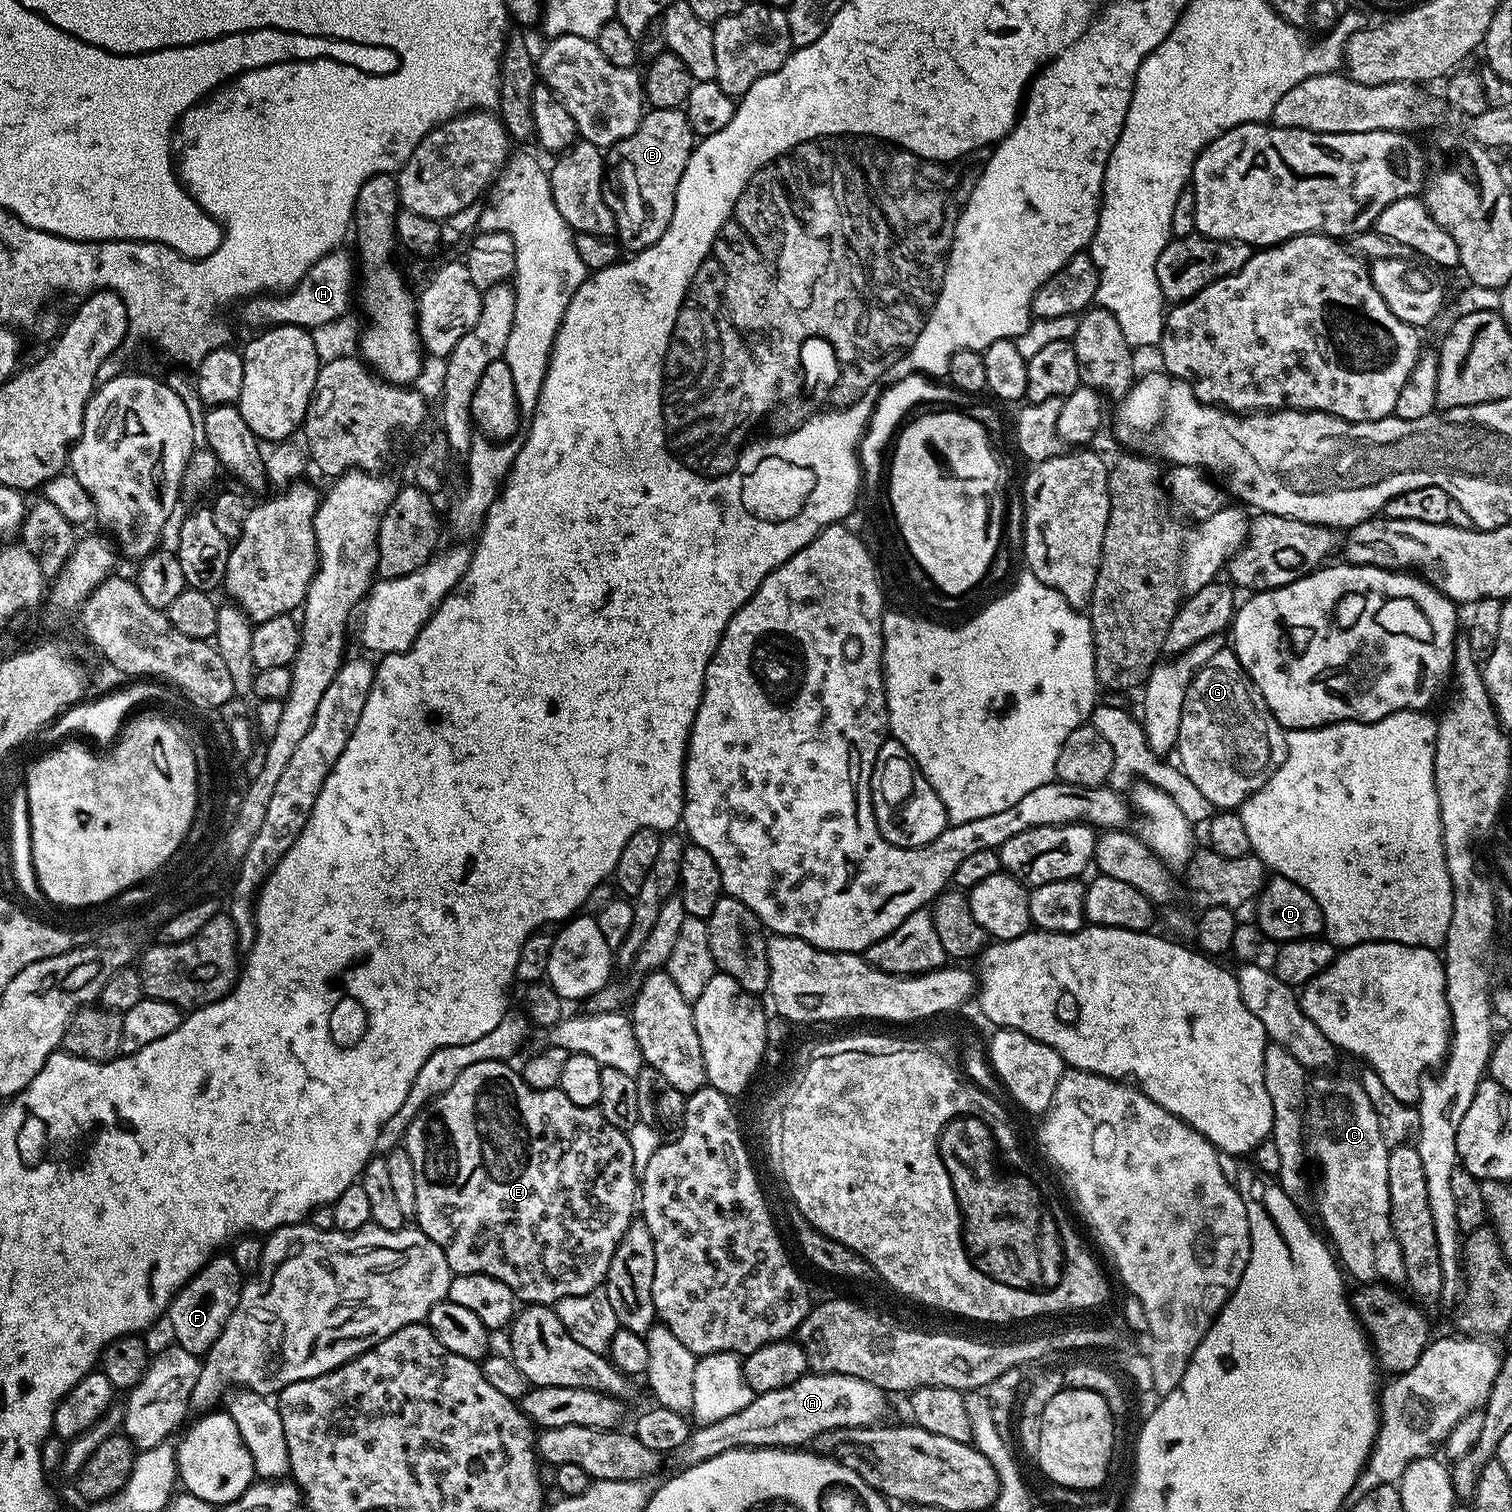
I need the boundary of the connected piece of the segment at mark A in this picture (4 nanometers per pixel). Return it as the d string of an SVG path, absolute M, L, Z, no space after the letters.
M817 1372L790 1382L778 1390L753 1395L746 1410L722 1418L722 1422L702 1424L691 1429L679 1455L692 1462L709 1460L735 1448L791 1448L805 1445L812 1437L835 1428L867 1428L881 1423L886 1394L862 1378L846 1374Z

